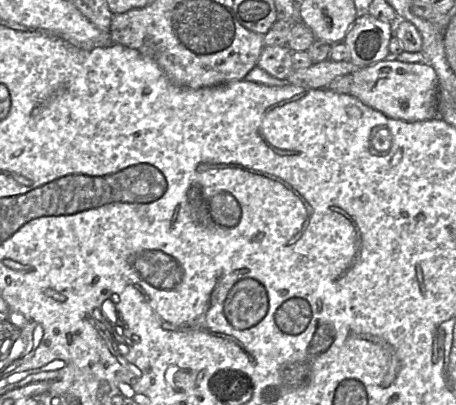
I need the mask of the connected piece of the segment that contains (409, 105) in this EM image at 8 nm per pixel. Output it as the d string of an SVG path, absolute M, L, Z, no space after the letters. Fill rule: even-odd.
M389 57L359 68L352 74L350 94L386 116L408 122L430 120L438 116L439 81L428 63L406 63Z

